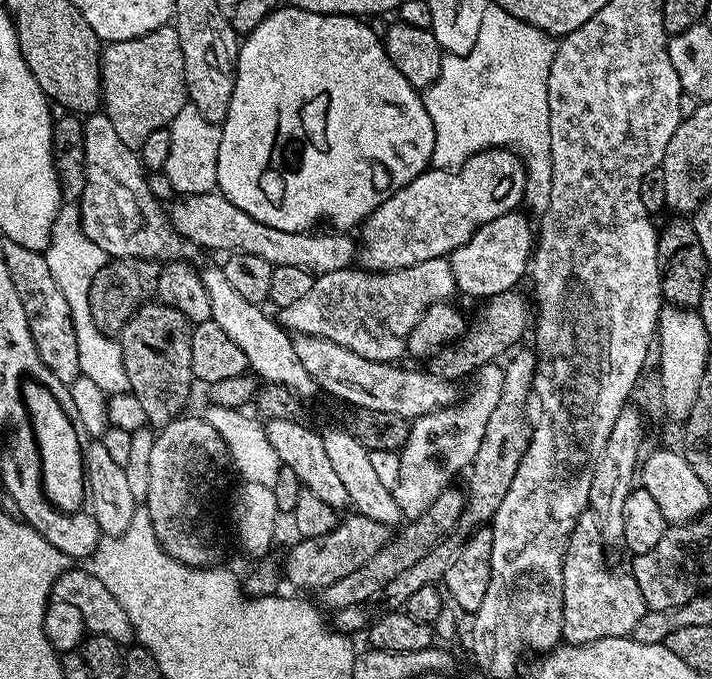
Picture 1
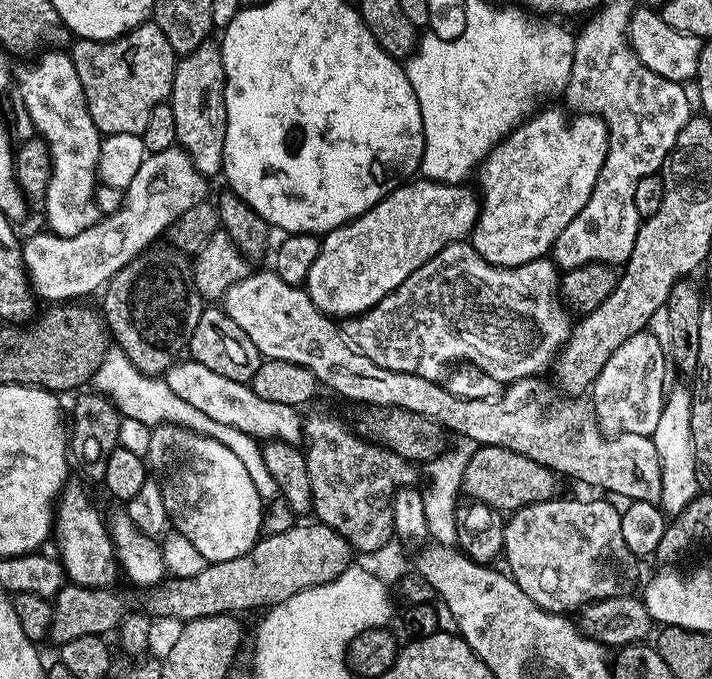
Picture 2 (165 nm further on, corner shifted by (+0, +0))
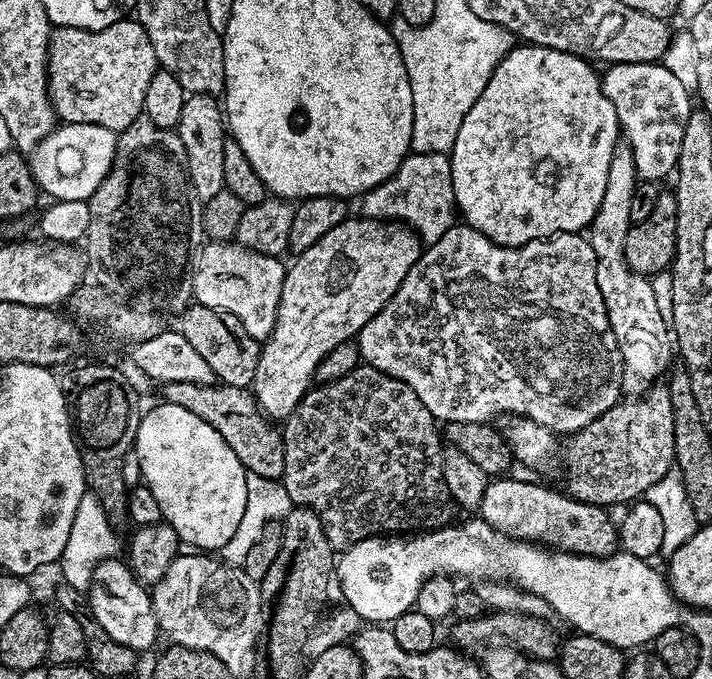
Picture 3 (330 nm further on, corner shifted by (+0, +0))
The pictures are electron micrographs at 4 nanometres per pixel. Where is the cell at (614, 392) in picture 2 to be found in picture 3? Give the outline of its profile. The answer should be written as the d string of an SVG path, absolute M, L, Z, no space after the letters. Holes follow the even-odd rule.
M626 146L617 147L612 154L610 174L606 174L606 194L602 194L602 206L591 213L586 228L586 238L596 259L598 290L602 290L610 326L622 354L622 389L632 398L643 397L659 381L656 379L665 375L668 363L674 360L674 337L669 321L664 320L658 310L652 281L634 271L626 262L626 234L633 226L630 202L637 183L632 152Z

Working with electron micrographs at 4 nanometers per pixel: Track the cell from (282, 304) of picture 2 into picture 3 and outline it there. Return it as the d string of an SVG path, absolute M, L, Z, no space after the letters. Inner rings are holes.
M208 242L191 261L190 292L195 303L234 314L250 338L263 342L276 325L285 271L286 264L281 257L267 256L235 242Z

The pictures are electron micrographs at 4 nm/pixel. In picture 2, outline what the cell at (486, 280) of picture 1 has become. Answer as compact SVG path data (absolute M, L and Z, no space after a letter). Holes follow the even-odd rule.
M556 108L537 111L505 136L478 169L482 191L480 217L472 227L470 242L488 264L517 268L526 262L545 259L566 226L586 206L608 153L608 128L595 114L576 114L568 121Z

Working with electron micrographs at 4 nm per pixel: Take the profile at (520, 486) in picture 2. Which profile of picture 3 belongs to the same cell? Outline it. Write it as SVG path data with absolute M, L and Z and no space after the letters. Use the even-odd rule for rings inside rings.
M653 386L643 398L632 398L615 404L606 414L590 422L582 430L567 437L568 445L563 445L564 464L568 467L567 495L578 502L593 504L605 510L611 504L627 506L643 497L667 472L673 471L674 454L674 406L670 404L670 390L667 386Z

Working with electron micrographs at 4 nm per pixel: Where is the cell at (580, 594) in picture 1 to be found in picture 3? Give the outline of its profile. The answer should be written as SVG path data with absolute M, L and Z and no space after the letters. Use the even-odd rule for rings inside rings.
M509 478L489 479L486 492L478 509L479 519L485 520L492 528L512 537L514 540L527 540L541 546L562 552L574 552L578 556L611 556L618 548L618 528L603 508L578 502L563 491L543 488L540 484L531 484L528 480L508 480Z

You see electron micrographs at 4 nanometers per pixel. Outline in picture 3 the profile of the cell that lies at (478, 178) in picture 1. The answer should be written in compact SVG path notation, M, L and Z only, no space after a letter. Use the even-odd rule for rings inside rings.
M349 218L343 220L338 226L334 226L334 230L330 230L326 233L318 242L314 242L314 246L310 246L310 250L299 253L295 257L296 260L293 264L289 263L287 265L286 271L284 273L284 281L282 282L282 298L278 302L278 314L276 315L276 325L272 331L271 336L267 340L263 341L260 357L258 358L258 370L254 374L250 385L250 391L256 398L256 403L259 404L261 412L265 416L271 418L273 421L280 422L283 421L294 409L298 406L300 399L304 397L306 393L310 391L314 384L314 377L316 375L316 367L318 362L322 362L322 358L326 358L326 354L330 354L330 350L334 350L334 346L339 344L349 343L362 329L366 326L366 322L370 322L377 314L386 306L386 302L396 293L396 287L404 281L405 266L411 266L416 263L416 258L418 255L418 248L412 245L412 240L414 241L414 236L407 227L400 226L397 227L396 232L396 244L400 248L392 248L392 228L393 225L388 222L381 222L378 220L373 220L371 218L359 218L360 220L355 220L355 218ZM380 260L385 264L388 269L383 272L380 269ZM404 264L404 265L403 265ZM396 267L396 269L392 269ZM401 267L401 268L400 268Z

